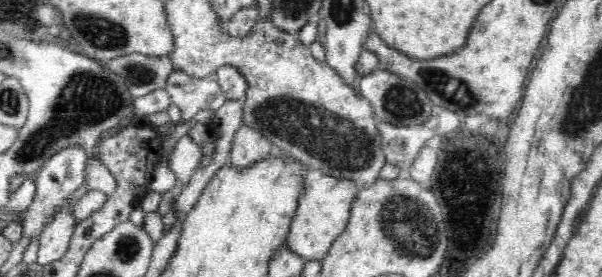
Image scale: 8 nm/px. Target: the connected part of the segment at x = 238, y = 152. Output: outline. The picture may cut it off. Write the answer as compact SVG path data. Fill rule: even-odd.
M243 122L232 137L228 160L232 162L232 166L243 167L265 157L273 150L272 142L260 129Z

